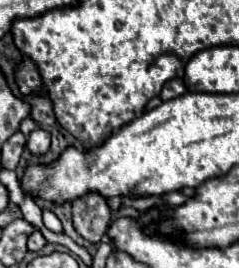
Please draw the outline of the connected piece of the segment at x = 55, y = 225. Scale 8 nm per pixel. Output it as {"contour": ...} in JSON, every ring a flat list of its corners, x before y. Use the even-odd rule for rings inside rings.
{"contour":[[43,210,43,224,45,224,51,232,55,232,55,234,63,234,63,226,61,226,59,218,57,218,53,212,49,212,49,210]]}

